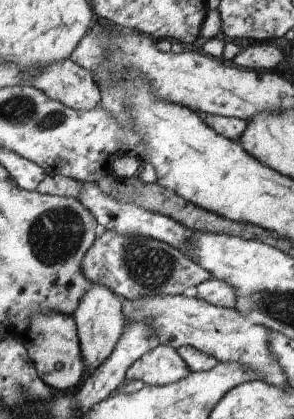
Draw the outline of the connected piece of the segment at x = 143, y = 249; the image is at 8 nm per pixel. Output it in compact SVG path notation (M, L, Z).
M107 230L96 237L82 259L81 267L86 278L93 283L131 301L153 294L182 295L189 286L197 286L212 278L205 268L164 241L144 235L123 235L115 230Z

